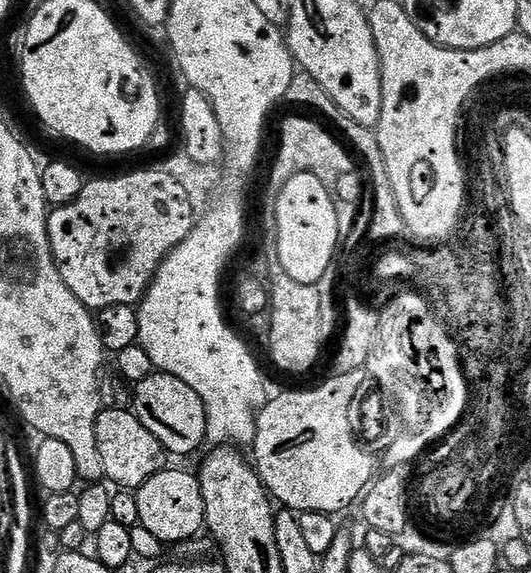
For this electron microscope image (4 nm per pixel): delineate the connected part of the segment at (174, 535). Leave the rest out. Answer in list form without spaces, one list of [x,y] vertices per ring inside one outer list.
[[[164,469],[142,483],[134,495],[135,511],[139,514],[140,525],[161,542],[176,545],[186,539],[195,538],[204,530],[205,505],[198,474]]]

